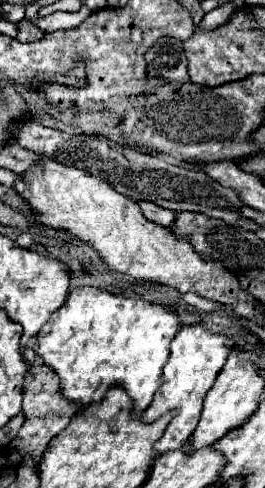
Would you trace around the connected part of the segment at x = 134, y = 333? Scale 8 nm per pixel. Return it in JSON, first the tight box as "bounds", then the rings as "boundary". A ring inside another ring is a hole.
{"bounds":[34,286,178,416],"boundary":[[[84,286],[72,290],[68,294],[66,304],[58,312],[54,312],[54,316],[50,316],[50,320],[42,326],[42,330],[36,336],[34,352],[44,360],[48,368],[52,368],[58,374],[60,392],[66,400],[86,408],[92,402],[100,402],[112,386],[122,386],[134,402],[134,416],[140,416],[150,406],[158,386],[164,382],[162,368],[168,360],[170,342],[178,330],[178,316],[174,310],[166,306],[150,304],[144,300],[132,300],[104,292],[100,288]]]}

